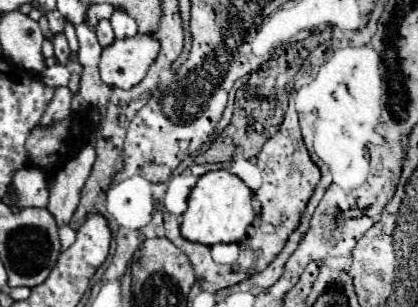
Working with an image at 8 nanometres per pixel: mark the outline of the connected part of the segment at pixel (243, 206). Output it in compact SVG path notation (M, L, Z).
M218 169L202 175L188 197L188 209L182 215L182 235L188 241L216 245L216 243L240 243L246 237L248 225L258 215L258 203L250 187L230 171Z

